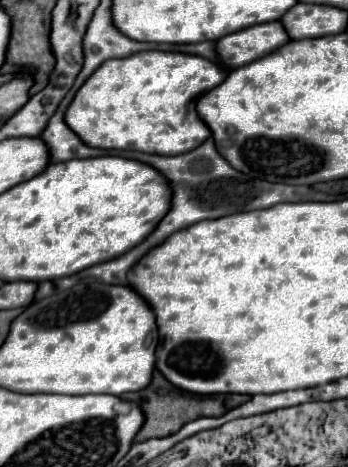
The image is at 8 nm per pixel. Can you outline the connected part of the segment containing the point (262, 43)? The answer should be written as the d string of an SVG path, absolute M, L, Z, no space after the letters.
M266 22L220 38L216 42L216 54L224 68L234 70L270 54L270 50L276 50L288 40L286 30L278 22Z

